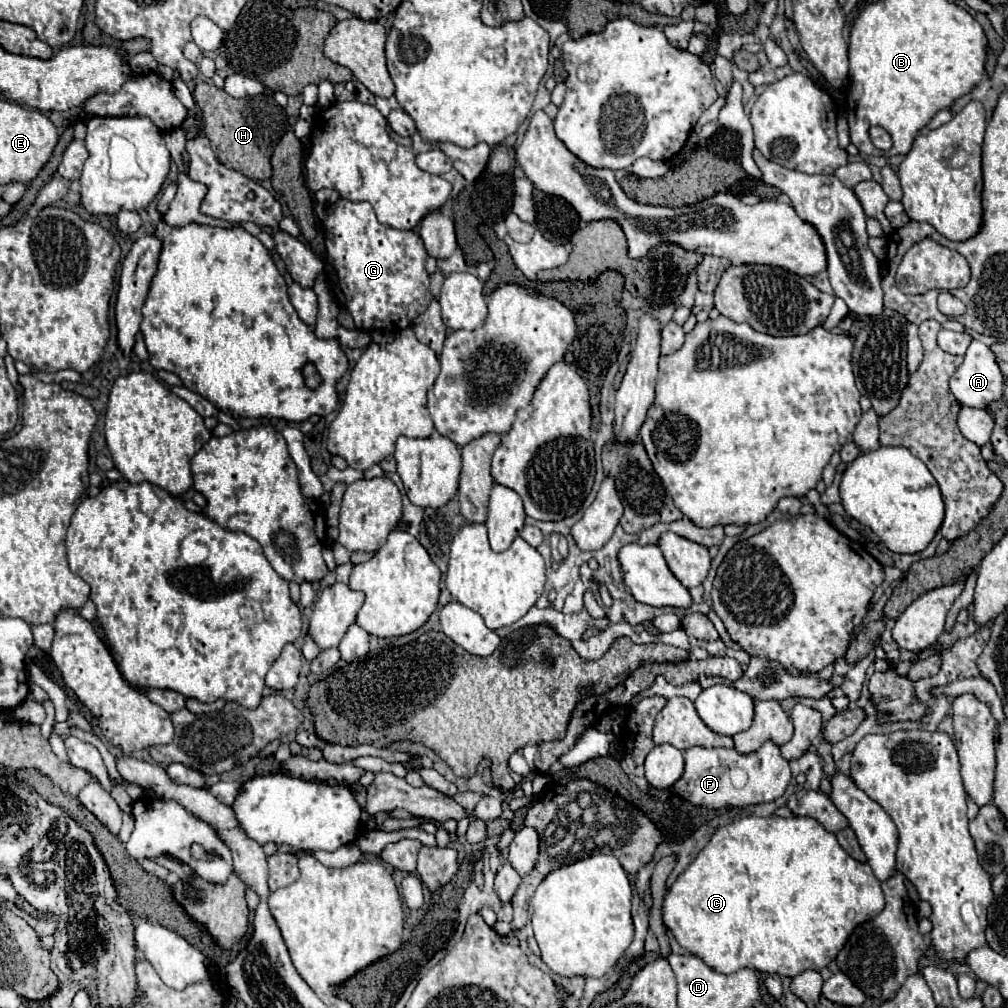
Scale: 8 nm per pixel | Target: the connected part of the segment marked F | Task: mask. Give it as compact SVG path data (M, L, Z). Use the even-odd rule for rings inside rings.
M770 741L750 755L740 755L736 753L736 749L690 747L684 751L684 759L686 759L686 769L684 769L684 775L676 781L674 791L686 801L690 801L692 805L702 805L708 809L770 803L782 797L790 783L790 765L780 755L780 747ZM738 771L746 773L746 783L742 785L734 781L734 775Z

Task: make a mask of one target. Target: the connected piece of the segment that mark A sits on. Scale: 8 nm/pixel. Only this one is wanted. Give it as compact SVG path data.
M974 339L964 355L964 363L950 379L950 389L960 405L974 409L988 409L992 401L998 401L1004 389L1004 375L994 351Z

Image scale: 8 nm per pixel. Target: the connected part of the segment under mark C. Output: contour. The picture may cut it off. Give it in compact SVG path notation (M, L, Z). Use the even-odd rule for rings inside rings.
M748 815L748 817L742 817L742 819L734 821L728 827L720 827L712 835L708 845L698 853L698 857L688 865L688 869L668 889L664 905L662 905L662 915L664 915L664 923L674 933L676 941L684 949L688 949L692 955L704 959L706 965L710 965L718 973L734 973L734 971L738 971L742 967L748 967L748 969L754 969L754 971L760 971L760 973L768 973L768 975L796 977L798 973L808 971L808 969L820 971L830 961L834 961L838 951L842 949L842 945L848 941L850 933L856 929L856 925L860 925L862 921L870 921L870 917L876 917L884 909L884 905L886 903L884 903L884 895L882 895L882 889L880 889L880 881L874 877L870 865L852 859L840 847L836 835L826 831L816 819L812 819L812 817L784 819L784 817L778 817L778 815L772 815L772 817Z

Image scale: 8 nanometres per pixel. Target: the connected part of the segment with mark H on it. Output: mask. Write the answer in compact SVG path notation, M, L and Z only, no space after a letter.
M196 81L194 101L202 109L202 115L206 121L204 133L210 139L212 149L218 155L218 159L226 167L230 167L254 181L270 179L270 175L272 175L270 157L272 157L276 143L286 133L286 125L288 125L288 115L274 101L272 93L268 91L260 97L236 99L236 97L230 97L226 91L218 89L210 81Z

